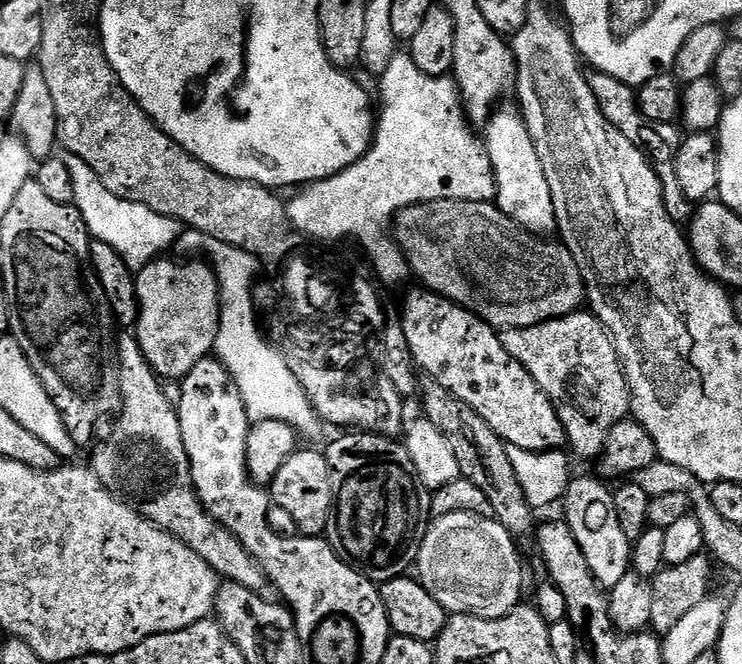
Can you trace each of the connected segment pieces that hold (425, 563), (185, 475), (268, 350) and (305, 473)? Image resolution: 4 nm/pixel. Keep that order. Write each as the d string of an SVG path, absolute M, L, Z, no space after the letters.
M455 512L437 516L431 521L428 533L423 533L418 544L415 571L421 586L444 607L449 614L477 616L493 620L502 618L521 603L520 591L524 588L524 564L520 561L517 541L495 518L476 516L473 512Z
M124 334L120 340L120 396L124 399L124 413L117 418L112 437L91 449L92 473L106 490L142 514L142 518L186 542L227 583L246 586L251 592L267 593L270 585L262 566L200 504L182 442L180 414L177 405L168 401L163 386L161 377L146 362L135 335Z
M61 151L58 158L69 168L70 178L74 183L73 203L82 214L89 235L95 240L113 246L133 271L140 271L145 265L163 255L165 253L163 251L175 241L180 254L196 254L199 253L196 252L199 248L208 251L207 259L216 273L216 281L220 283L220 325L216 335L214 356L224 365L238 386L249 421L286 422L286 426L296 431L297 437L304 439L305 436L312 443L309 445L320 446L320 443L323 445L325 443L323 432L326 428L316 415L312 397L306 394L306 390L302 390L302 382L298 382L298 378L290 374L290 366L286 366L280 353L260 331L256 311L252 305L252 286L258 280L256 257L226 242L218 242L214 238L204 236L200 232L184 230L183 225L176 219L166 218L157 211L142 206L141 203L118 198L103 186L98 174L95 174L94 170L77 155Z
M320 450L293 452L270 485L270 500L297 524L299 531L306 536L323 537L328 527L328 513L332 507L332 471L327 455Z

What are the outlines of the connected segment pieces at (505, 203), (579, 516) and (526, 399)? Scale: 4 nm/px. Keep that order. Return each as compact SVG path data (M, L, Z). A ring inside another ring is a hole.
M506 102L499 105L489 116L484 126L482 139L485 143L491 168L494 170L496 182L496 199L494 201L508 218L516 225L522 226L533 236L551 237L557 230L557 214L554 213L553 194L538 157L537 148L530 138L528 124L521 109L515 104Z
M580 476L569 479L568 488L564 491L562 501L563 519L570 526L582 554L586 558L586 566L590 574L600 584L601 588L610 590L626 578L632 567L633 541L628 540L621 523L618 522L617 511L614 508L613 489L607 488L600 480L592 476Z
M427 290L419 291L410 293L408 301L402 304L406 341L415 367L427 379L454 394L454 398L466 402L466 406L470 406L470 410L474 410L474 414L478 414L478 418L482 418L482 422L486 422L486 426L490 426L490 430L494 430L494 434L498 434L505 444L513 444L531 452L555 452L563 449L566 444L564 427L550 398L546 398L538 382L534 382L528 371L509 354L506 346L502 346L500 332L462 306Z

